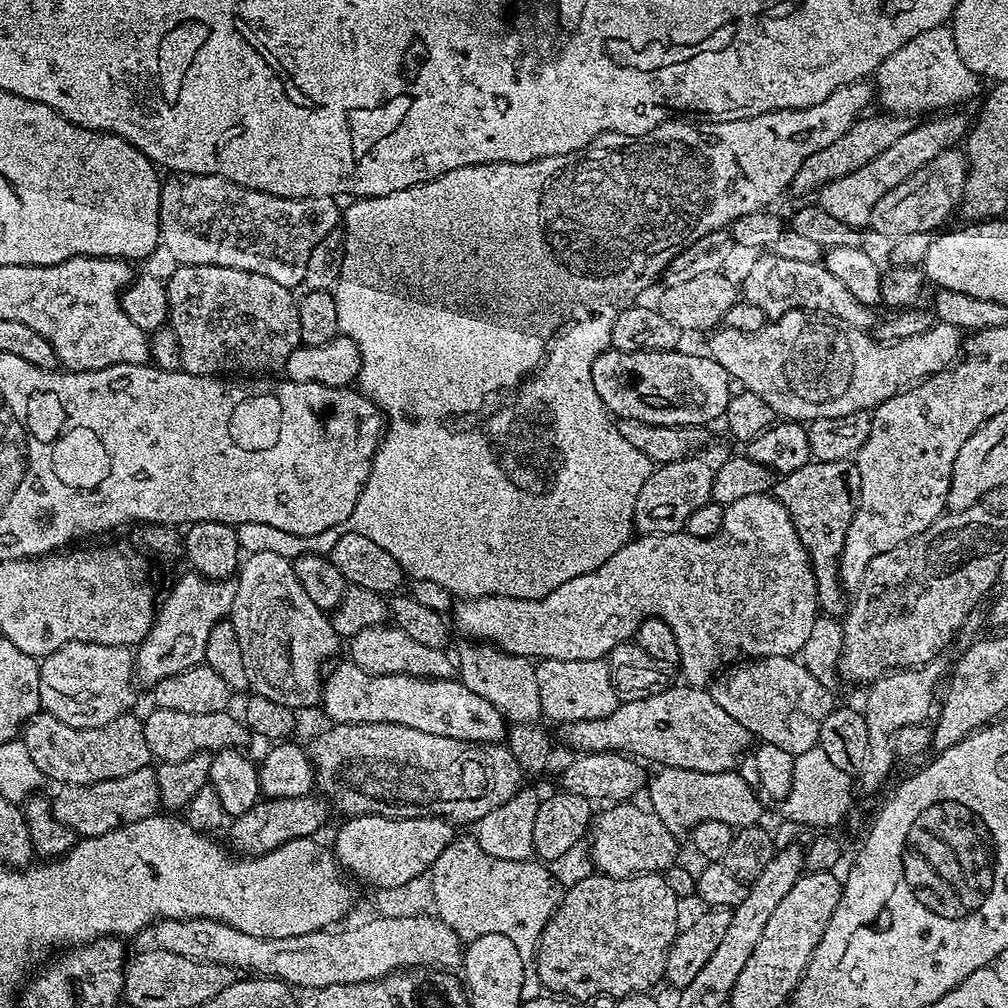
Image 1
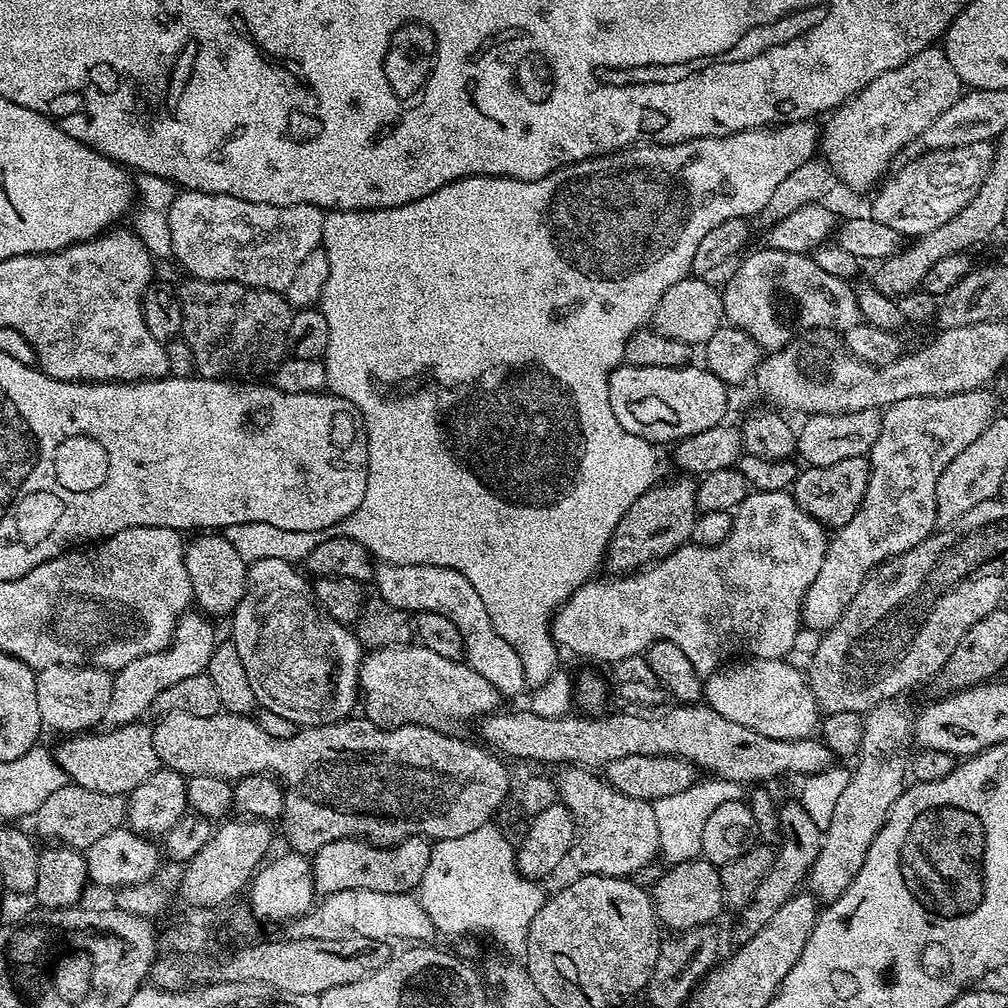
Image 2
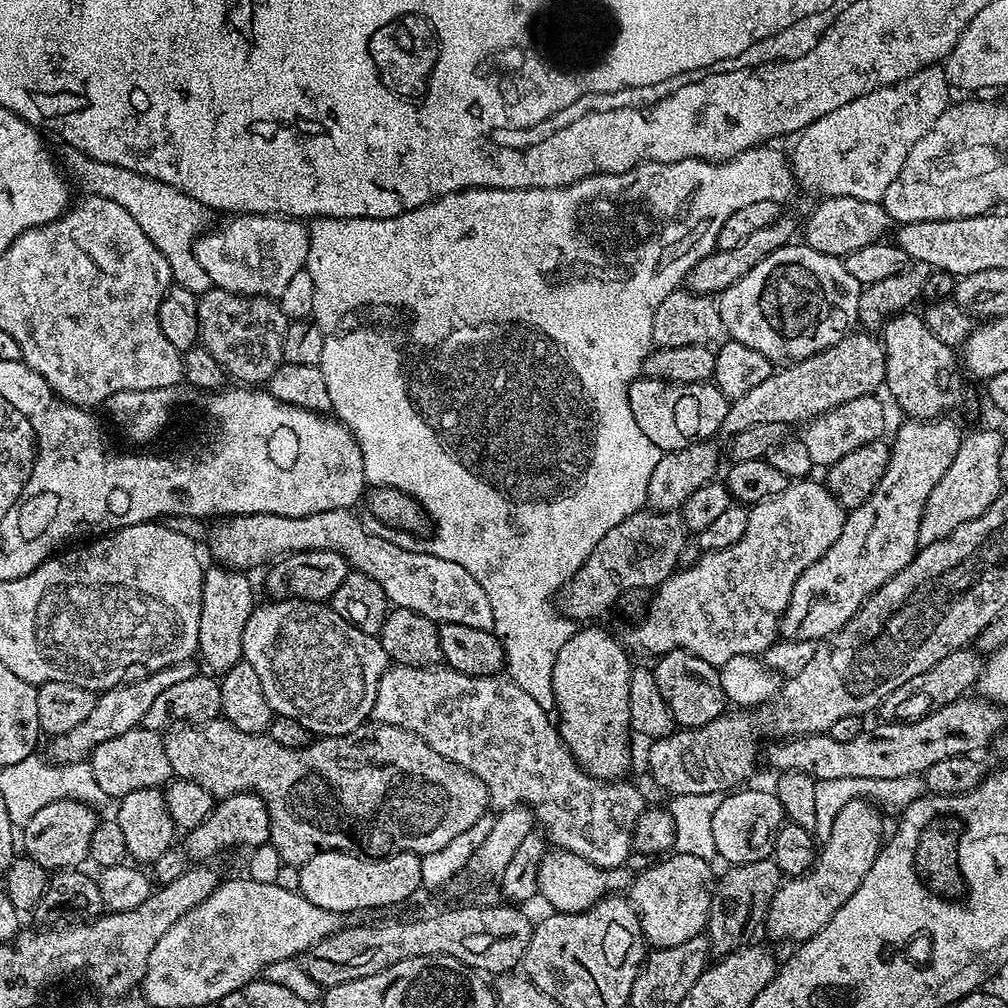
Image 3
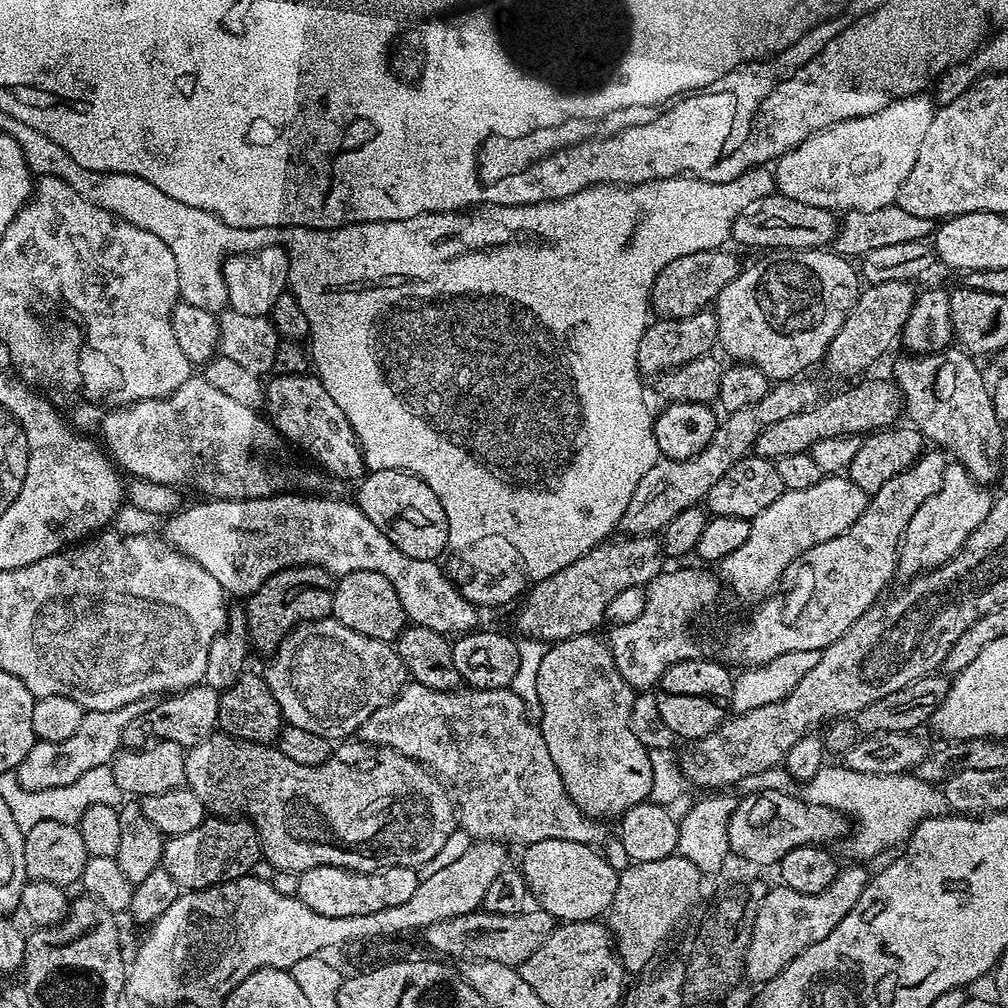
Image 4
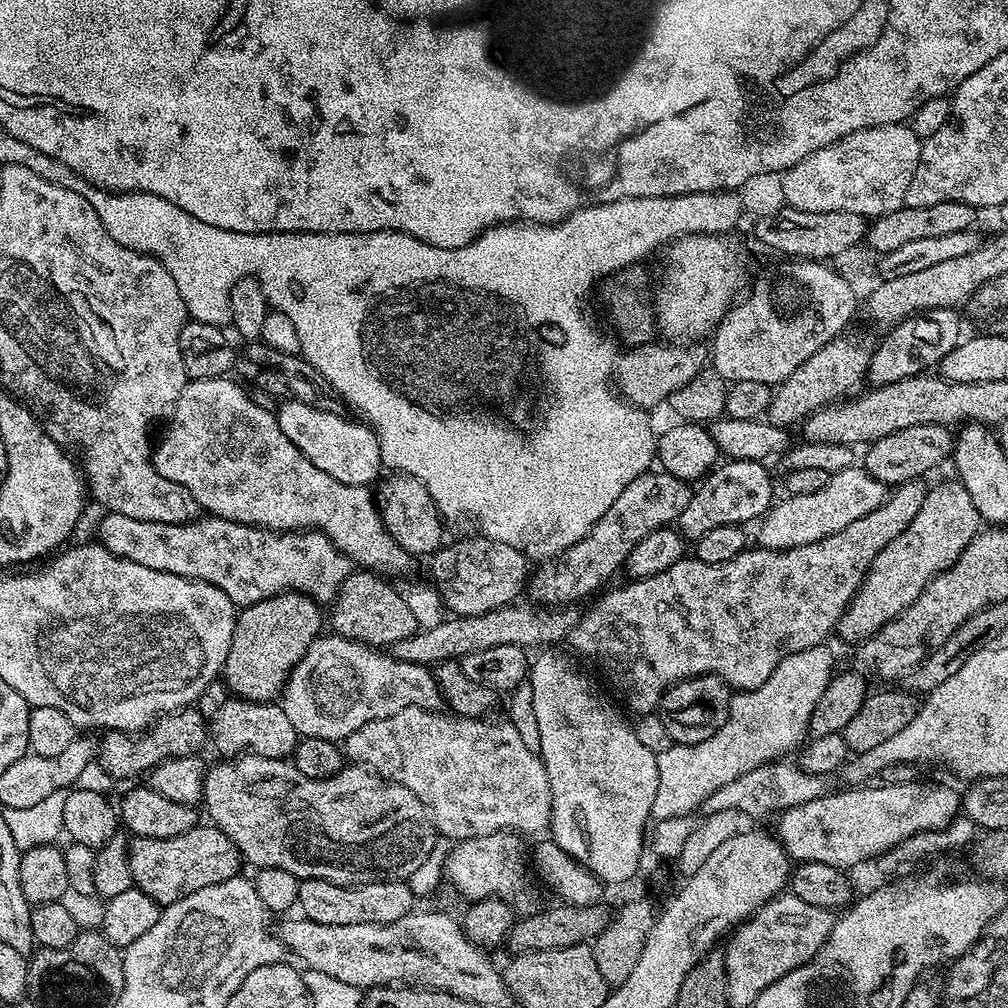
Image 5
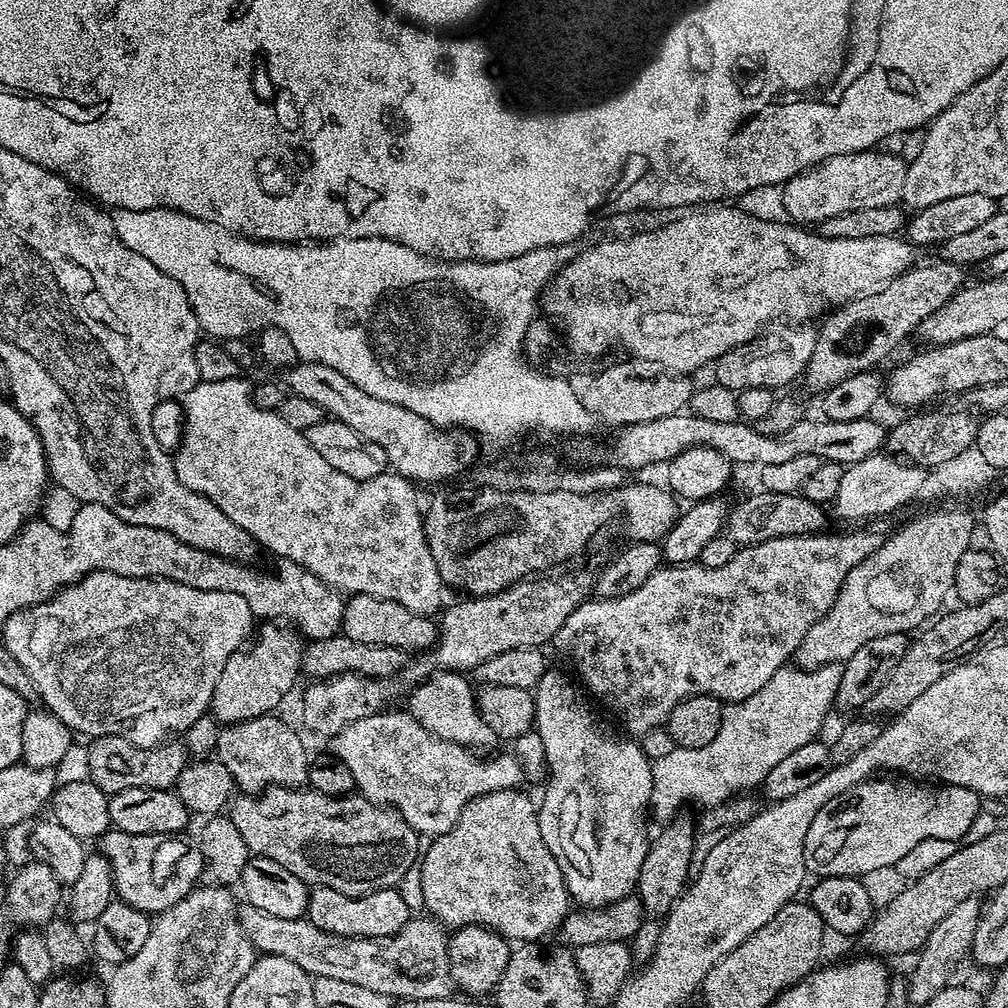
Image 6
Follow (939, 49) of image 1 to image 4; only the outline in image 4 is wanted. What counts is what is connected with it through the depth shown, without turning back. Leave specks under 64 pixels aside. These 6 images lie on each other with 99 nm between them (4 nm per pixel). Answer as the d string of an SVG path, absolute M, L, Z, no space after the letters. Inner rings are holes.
M917 94L895 100L874 114L834 122L818 130L775 161L776 192L786 198L794 198L794 202L806 202L806 206L827 208L829 212L840 214L854 210L878 210L896 203L902 182L906 182L910 170L914 170L918 146L922 146L922 137L926 135L926 130L930 130L936 110L937 105L931 95Z

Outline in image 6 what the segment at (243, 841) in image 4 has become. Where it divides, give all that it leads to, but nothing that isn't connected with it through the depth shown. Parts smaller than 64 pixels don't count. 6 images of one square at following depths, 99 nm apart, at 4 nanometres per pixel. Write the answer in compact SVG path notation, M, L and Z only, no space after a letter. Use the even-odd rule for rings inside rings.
M109 830L99 837L99 855L108 860L112 871L115 895L134 910L159 914L186 899L201 883L205 860L199 843L187 840L187 835L126 834Z

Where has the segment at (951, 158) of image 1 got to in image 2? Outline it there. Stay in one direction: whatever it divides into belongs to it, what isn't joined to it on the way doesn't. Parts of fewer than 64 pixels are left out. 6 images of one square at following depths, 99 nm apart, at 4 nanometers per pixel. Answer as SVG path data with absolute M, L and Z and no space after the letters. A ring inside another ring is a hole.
M974 142L970 146L925 152L923 156L907 161L897 176L885 179L879 185L880 193L872 200L871 216L885 226L898 230L905 238L924 236L942 226L942 222L950 222L962 206L972 201L990 170L993 151L993 145L989 142Z

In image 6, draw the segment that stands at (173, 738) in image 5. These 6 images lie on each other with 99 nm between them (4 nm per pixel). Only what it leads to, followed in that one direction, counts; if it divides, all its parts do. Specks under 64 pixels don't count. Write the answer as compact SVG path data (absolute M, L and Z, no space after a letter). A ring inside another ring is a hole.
M97 736L86 750L88 768L87 779L92 781L98 790L109 794L122 790L172 790L182 774L188 756L183 743L165 742L155 748L139 748L126 738L117 736Z

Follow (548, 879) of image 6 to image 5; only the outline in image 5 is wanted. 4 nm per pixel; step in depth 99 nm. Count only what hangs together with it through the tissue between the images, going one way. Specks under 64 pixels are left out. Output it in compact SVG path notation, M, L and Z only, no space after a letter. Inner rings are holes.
M495 832L494 834L486 834L485 836L479 836L478 838L470 838L469 840L459 841L449 851L448 854L448 862L444 865L444 876L446 877L447 883L448 880L453 884L454 887L457 888L458 891L461 892L462 895L465 896L465 901L471 902L474 900L505 900L507 904L515 905L517 903L516 899L519 898L520 895L523 894L524 891L528 888L528 870L530 874L530 848L529 845L524 845L526 843L525 837L523 835L517 834L515 832Z

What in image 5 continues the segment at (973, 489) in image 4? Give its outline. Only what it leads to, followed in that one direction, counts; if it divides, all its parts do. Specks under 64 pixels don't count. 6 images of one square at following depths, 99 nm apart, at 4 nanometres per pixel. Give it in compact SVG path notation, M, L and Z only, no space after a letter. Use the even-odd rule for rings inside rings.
M954 482L929 487L922 510L918 510L918 518L914 518L914 522L910 522L910 526L906 526L906 530L902 530L902 534L898 534L898 538L894 538L872 563L856 597L849 602L848 611L840 619L838 636L863 642L880 632L882 626L901 616L920 597L935 576L954 566L981 528L980 515L974 510L974 498L966 494L966 486Z

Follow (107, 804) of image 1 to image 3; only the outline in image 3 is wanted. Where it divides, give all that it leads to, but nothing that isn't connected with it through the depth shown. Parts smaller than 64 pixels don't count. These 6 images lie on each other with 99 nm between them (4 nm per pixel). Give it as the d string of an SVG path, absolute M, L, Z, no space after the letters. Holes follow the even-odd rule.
M55 800L50 806L42 806L30 822L22 828L23 851L38 866L47 868L49 873L65 868L80 868L83 860L89 859L92 850L94 830L98 823L97 809L77 800Z

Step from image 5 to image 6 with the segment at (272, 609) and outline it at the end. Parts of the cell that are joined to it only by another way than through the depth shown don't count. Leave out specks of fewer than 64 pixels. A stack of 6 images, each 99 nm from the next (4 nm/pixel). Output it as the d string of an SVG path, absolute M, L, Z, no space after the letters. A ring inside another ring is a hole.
M264 622L255 629L254 639L247 646L240 648L228 659L226 666L214 682L210 713L220 726L246 722L250 718L266 716L277 711L276 707L288 696L288 691L296 684L296 675L302 672L306 644L299 631L292 626L281 626L276 622Z

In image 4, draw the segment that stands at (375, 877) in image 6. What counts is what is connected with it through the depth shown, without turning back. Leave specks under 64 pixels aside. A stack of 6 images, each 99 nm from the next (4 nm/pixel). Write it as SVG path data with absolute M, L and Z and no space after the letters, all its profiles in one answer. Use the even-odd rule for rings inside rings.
M213 734L202 742L198 742L194 747L187 749L184 753L186 764L186 787L194 790L198 798L202 801L205 813L216 818L247 818L251 820L256 828L256 833L260 839L260 851L265 861L269 860L273 864L276 872L295 872L297 874L310 870L314 866L338 866L351 872L381 872L384 868L415 868L423 869L442 850L442 845L446 838L450 838L452 832L458 828L458 813L449 789L433 773L429 772L424 765L416 760L406 758L398 754L393 748L378 748L374 744L365 744L359 738L348 738L337 743L332 749L332 756L326 758L318 766L301 766L299 762L294 762L286 758L279 748L272 744L255 744L249 740L237 740L227 734Z

